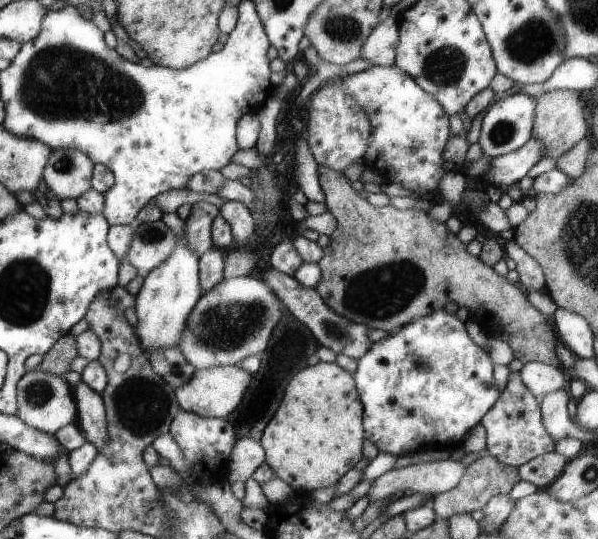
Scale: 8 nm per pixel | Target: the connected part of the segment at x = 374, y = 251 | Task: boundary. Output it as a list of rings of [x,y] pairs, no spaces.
[[[319,165],[316,168],[316,176],[318,178],[321,190],[324,194],[324,205],[326,210],[329,211],[336,222],[334,231],[328,236],[329,243],[326,247],[322,248],[321,258],[316,262],[318,267],[321,269],[321,278],[315,283],[315,292],[322,296],[324,303],[329,308],[334,309],[336,313],[339,313],[342,317],[346,317],[348,321],[352,323],[364,324],[369,330],[381,329],[387,332],[393,332],[394,330],[402,327],[405,323],[411,322],[414,318],[419,318],[429,314],[436,310],[443,310],[443,307],[448,302],[454,302],[457,306],[464,306],[468,312],[469,317],[480,318],[488,330],[491,339],[502,340],[511,349],[513,358],[517,358],[523,363],[529,361],[539,361],[543,364],[554,365],[557,368],[561,368],[561,363],[555,355],[555,332],[551,328],[551,324],[547,322],[545,315],[541,314],[539,310],[535,310],[527,300],[525,300],[525,294],[509,284],[506,278],[503,278],[499,273],[495,272],[495,269],[490,265],[486,265],[479,257],[469,255],[465,251],[466,245],[456,237],[455,233],[452,233],[445,223],[432,221],[428,217],[426,212],[422,211],[421,208],[417,209],[395,209],[391,205],[376,207],[367,202],[367,199],[361,199],[359,195],[349,185],[349,181],[341,171],[337,172],[335,169],[324,167]]]

